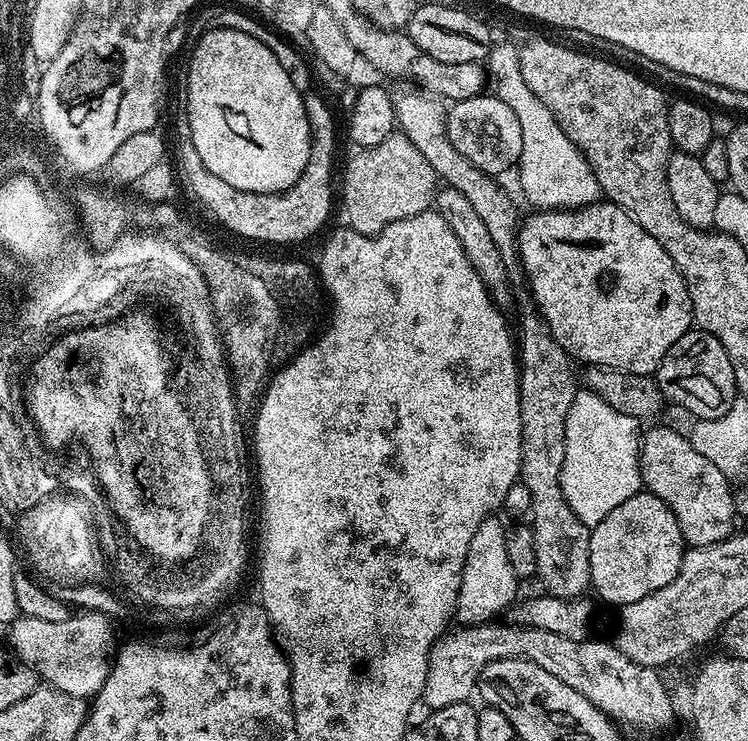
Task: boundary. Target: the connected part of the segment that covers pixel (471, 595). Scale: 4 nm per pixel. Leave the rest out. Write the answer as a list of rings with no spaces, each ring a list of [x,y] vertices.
[[[489,518],[478,526],[474,538],[470,538],[470,550],[466,550],[455,615],[464,626],[495,621],[499,612],[507,613],[518,600],[514,566],[510,566],[510,557],[506,555],[506,524],[496,519],[500,518]]]

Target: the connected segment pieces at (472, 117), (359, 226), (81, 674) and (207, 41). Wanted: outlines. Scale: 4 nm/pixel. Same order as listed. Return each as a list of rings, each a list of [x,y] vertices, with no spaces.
[[[481,94],[474,98],[457,100],[448,108],[448,133],[454,150],[462,158],[470,158],[478,170],[489,176],[499,177],[507,168],[515,169],[522,154],[522,126],[518,126],[518,114],[506,106],[494,94]]]
[[[393,132],[372,148],[354,152],[344,172],[342,198],[347,225],[359,233],[374,236],[402,218],[427,211],[438,186],[436,171],[404,133]]]
[[[95,610],[80,613],[81,616],[69,615],[66,622],[46,622],[43,618],[20,616],[10,625],[10,647],[22,663],[36,671],[37,677],[47,687],[87,701],[102,690],[112,668],[118,639],[112,633],[113,621],[108,616]]]
[[[209,27],[208,31],[199,33],[196,49],[192,52],[192,61],[188,64],[188,128],[187,135],[194,142],[194,150],[198,150],[198,158],[202,158],[202,166],[210,170],[210,174],[218,174],[227,185],[234,186],[237,190],[247,192],[285,192],[290,186],[298,182],[298,178],[306,170],[306,162],[310,158],[310,146],[312,135],[310,134],[310,122],[308,121],[308,106],[306,96],[301,89],[294,86],[290,74],[282,70],[282,62],[262,42],[258,42],[256,36],[242,34],[242,30],[230,30],[229,28]]]

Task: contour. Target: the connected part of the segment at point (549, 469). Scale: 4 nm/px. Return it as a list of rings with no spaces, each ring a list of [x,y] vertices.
[[[524,294],[520,300],[520,328],[524,333],[518,336],[518,363],[520,366],[520,409],[522,410],[522,462],[520,463],[519,483],[526,486],[526,490],[530,490],[530,498],[532,499],[532,511],[530,513],[530,527],[534,534],[534,551],[538,554],[538,566],[536,567],[536,576],[538,580],[544,583],[543,591],[549,596],[556,596],[558,599],[578,600],[581,599],[591,589],[592,579],[590,578],[590,530],[581,522],[574,514],[574,510],[570,510],[570,506],[566,502],[566,498],[562,494],[562,486],[560,485],[560,471],[562,470],[562,461],[566,458],[566,414],[570,414],[570,406],[574,403],[574,398],[578,391],[578,372],[575,372],[574,361],[568,355],[566,350],[562,350],[562,346],[558,346],[558,342],[551,334],[548,333],[548,327],[544,319],[540,317],[540,312],[535,304],[532,303],[531,295]]]

